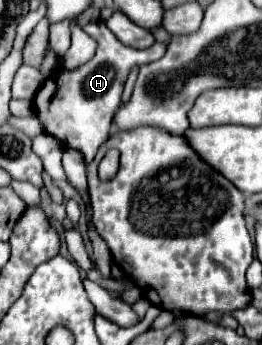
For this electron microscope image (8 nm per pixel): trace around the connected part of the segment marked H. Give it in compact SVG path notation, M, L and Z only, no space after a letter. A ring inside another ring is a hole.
M104 21L84 25L84 31L98 41L96 55L80 65L74 71L58 69L52 77L44 81L40 91L34 97L36 117L42 123L44 131L56 137L70 149L76 149L84 155L84 161L90 163L98 151L98 147L108 139L112 129L112 115L116 113L122 97L122 89L132 65L146 65L160 59L166 53L164 43L154 43L150 49L132 49L124 47L118 39L114 39L112 31L104 27Z

